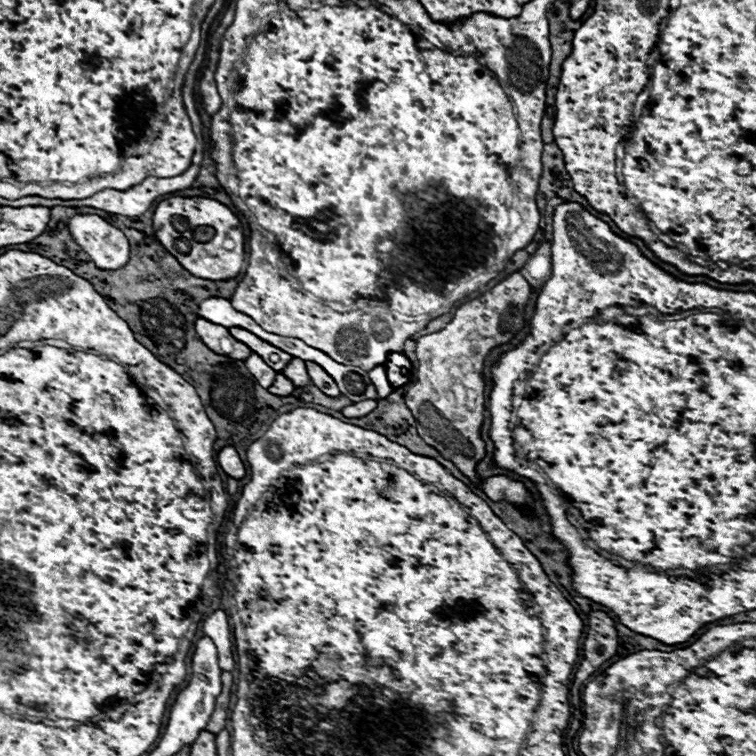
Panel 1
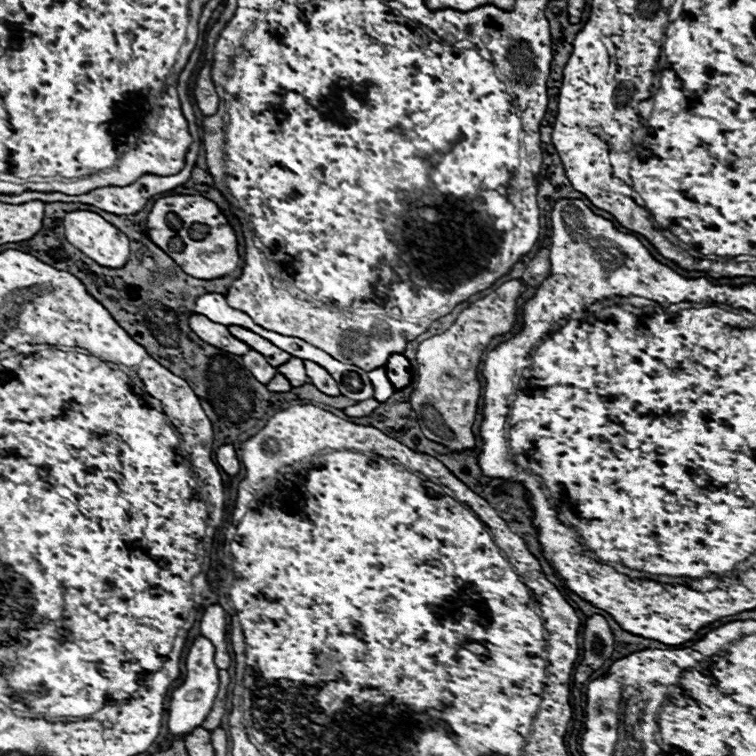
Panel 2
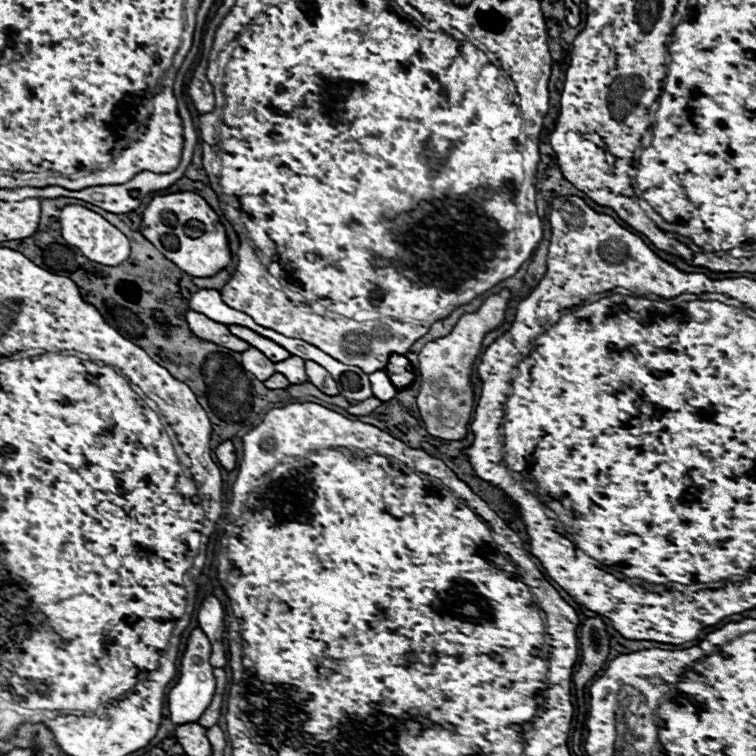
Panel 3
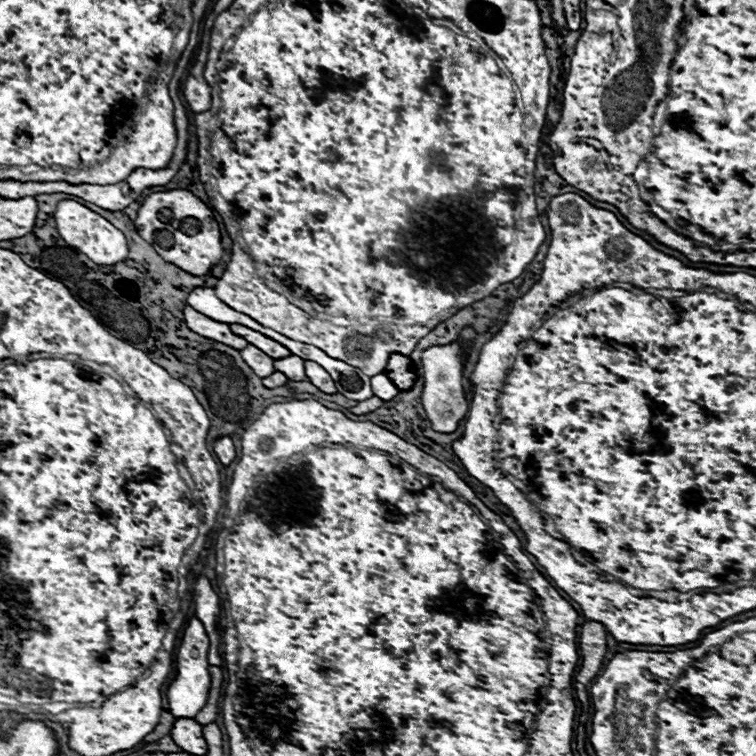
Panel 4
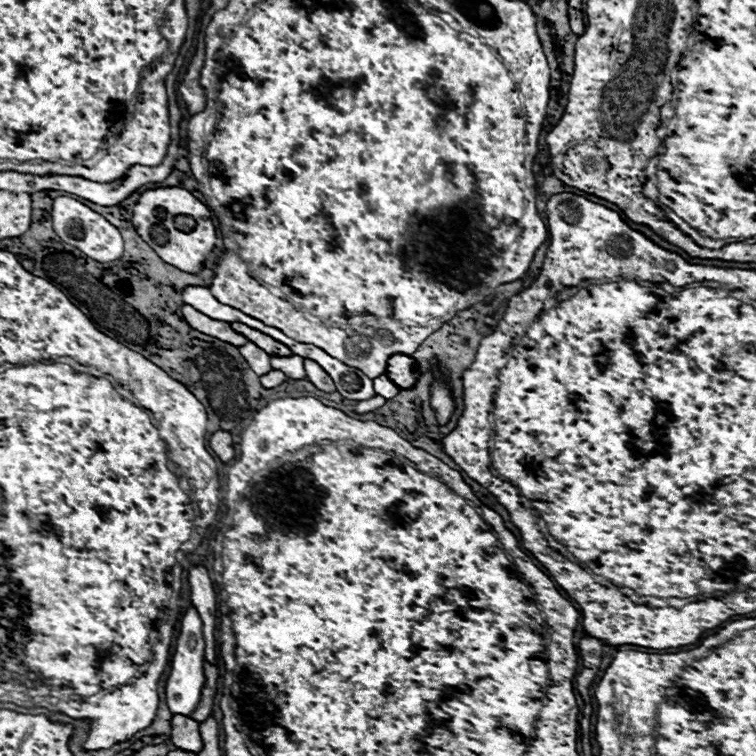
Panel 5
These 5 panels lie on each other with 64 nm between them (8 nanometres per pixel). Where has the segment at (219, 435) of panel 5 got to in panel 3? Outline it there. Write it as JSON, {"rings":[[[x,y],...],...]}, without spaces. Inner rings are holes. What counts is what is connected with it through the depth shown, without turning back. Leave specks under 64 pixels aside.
{"rings":[[[230,440],[218,444],[214,452],[216,452],[218,462],[220,462],[226,470],[234,470],[234,466],[236,466],[236,452],[234,452],[234,446],[232,446]]]}

